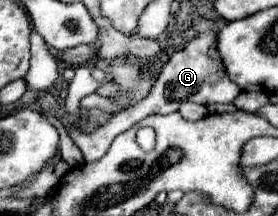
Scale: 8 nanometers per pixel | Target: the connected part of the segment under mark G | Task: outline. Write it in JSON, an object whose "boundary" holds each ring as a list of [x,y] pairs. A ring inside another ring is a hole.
{"boundary":[[[203,32],[197,38],[193,38],[191,42],[187,42],[187,46],[183,50],[175,52],[169,58],[169,62],[163,66],[163,70],[157,76],[155,86],[153,86],[153,90],[149,92],[147,98],[143,98],[139,104],[135,104],[135,106],[115,114],[105,126],[97,128],[91,134],[83,134],[77,128],[71,128],[69,136],[79,146],[85,162],[95,162],[95,160],[99,160],[109,150],[109,146],[111,146],[111,142],[113,142],[113,138],[117,134],[121,134],[123,130],[131,128],[133,124],[141,122],[143,118],[147,118],[151,114],[169,114],[169,112],[175,112],[187,100],[195,102],[195,104],[203,104],[203,106],[207,106],[207,104],[231,104],[237,98],[239,92],[241,92],[239,86],[233,84],[229,80],[229,76],[225,74],[225,70],[223,70],[219,52],[215,48],[215,34],[213,32]]]}

